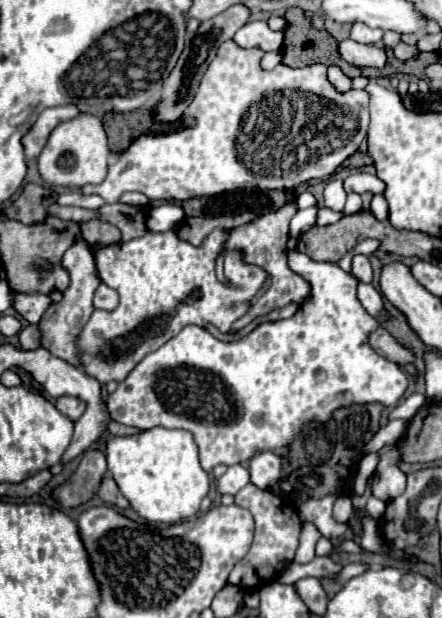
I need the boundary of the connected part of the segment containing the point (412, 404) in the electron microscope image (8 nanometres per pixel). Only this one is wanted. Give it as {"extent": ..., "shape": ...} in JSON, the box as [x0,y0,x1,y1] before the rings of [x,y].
{"extent":[390,393,426,419],"shape":[[[414,393],[410,397],[406,397],[404,401],[400,401],[400,405],[390,413],[390,419],[394,417],[414,417],[424,405],[426,405],[426,397],[422,393]]]}

